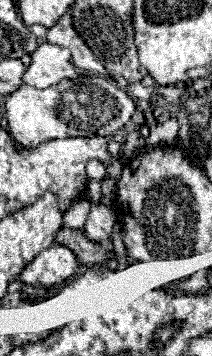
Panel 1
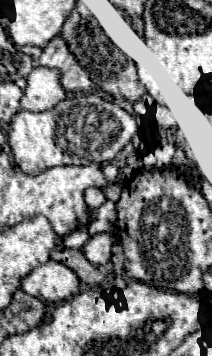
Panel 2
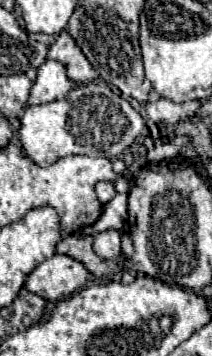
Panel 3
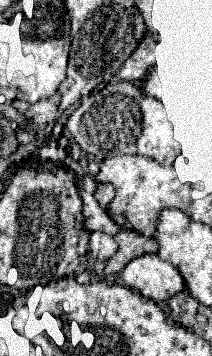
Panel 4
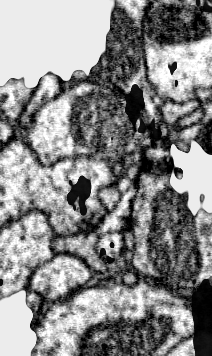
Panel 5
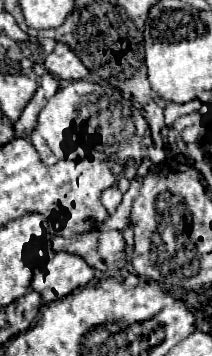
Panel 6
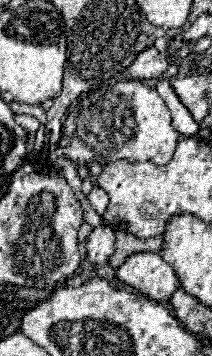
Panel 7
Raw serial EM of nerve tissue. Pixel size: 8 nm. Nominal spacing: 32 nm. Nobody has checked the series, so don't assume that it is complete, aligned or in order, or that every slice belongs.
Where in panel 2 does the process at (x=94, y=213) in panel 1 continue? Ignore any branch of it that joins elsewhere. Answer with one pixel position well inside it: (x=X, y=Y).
(x=99, y=251)

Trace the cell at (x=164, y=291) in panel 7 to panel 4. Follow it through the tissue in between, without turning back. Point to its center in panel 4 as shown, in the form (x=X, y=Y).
(x=157, y=281)

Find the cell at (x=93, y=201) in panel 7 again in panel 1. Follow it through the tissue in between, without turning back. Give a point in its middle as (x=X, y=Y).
(x=96, y=170)

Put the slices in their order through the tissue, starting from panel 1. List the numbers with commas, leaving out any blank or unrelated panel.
1, 2, 3, 4, 5, 6, 7

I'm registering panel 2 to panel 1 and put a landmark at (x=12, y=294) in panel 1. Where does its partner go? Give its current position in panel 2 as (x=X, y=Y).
(x=13, y=304)

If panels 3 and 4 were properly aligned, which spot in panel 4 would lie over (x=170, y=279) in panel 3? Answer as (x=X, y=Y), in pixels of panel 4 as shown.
(x=41, y=279)

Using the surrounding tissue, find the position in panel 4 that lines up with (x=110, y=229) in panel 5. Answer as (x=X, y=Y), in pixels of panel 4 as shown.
(x=101, y=229)

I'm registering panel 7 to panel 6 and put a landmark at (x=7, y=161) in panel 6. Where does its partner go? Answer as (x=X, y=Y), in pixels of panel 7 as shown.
(x=204, y=161)

